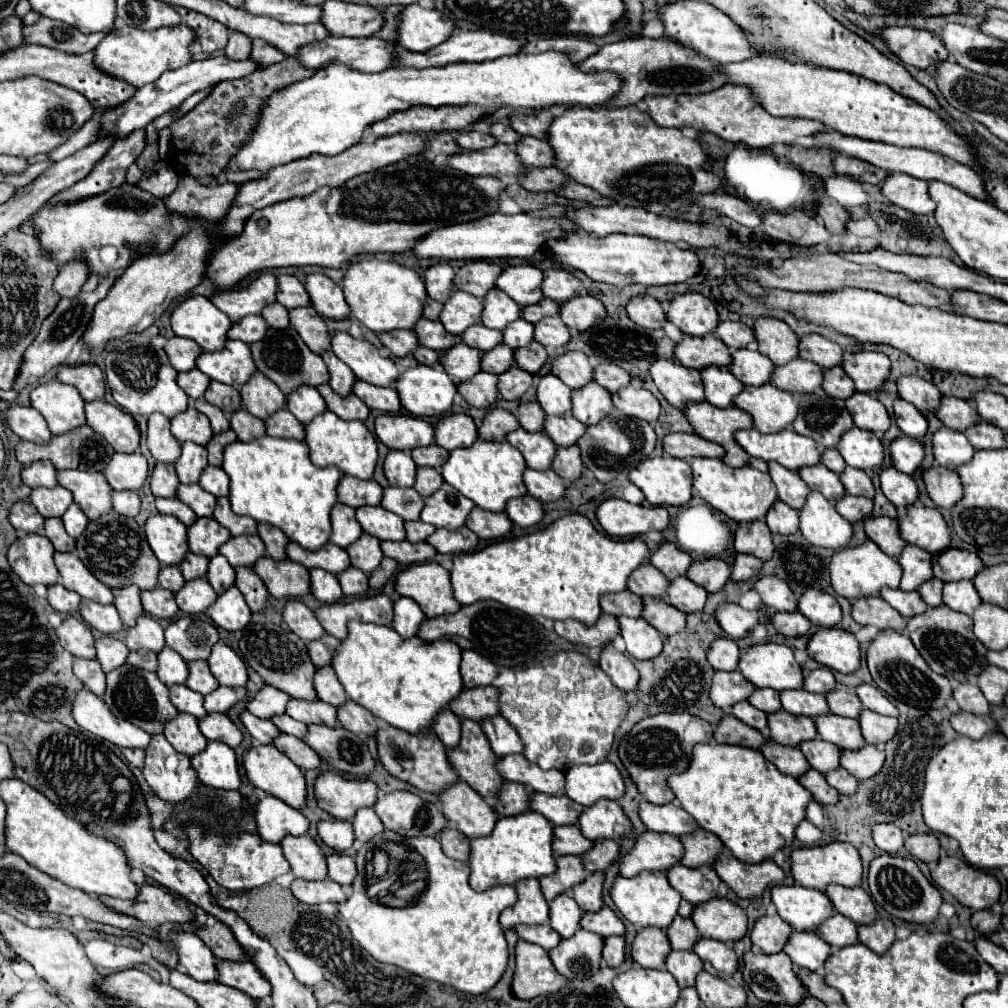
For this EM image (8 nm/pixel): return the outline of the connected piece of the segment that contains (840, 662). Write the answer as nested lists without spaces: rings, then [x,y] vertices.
[[[838,627],[820,629],[808,643],[808,655],[838,673],[854,673],[860,667],[860,645],[856,637]]]

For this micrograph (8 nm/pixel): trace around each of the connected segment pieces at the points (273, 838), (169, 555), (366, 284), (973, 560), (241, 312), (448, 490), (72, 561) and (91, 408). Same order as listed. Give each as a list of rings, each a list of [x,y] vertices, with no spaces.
[[[264,797],[256,805],[256,825],[262,839],[278,845],[286,835],[306,835],[310,821],[276,797]]]
[[[152,515],[146,521],[148,543],[162,565],[180,565],[188,555],[188,531],[170,515]]]
[[[367,256],[362,259],[364,261],[352,263],[348,267],[342,283],[344,297],[352,309],[352,315],[374,333],[414,329],[414,325],[422,319],[424,303],[428,299],[424,279],[416,271],[400,267],[398,263],[367,259]]]
[[[950,547],[940,555],[934,555],[934,575],[944,583],[974,579],[982,569],[986,569],[982,559],[966,549]]]
[[[270,271],[258,275],[250,285],[222,291],[212,297],[212,303],[224,311],[232,323],[242,321],[246,315],[260,315],[264,307],[276,301],[278,279]]]
[[[444,483],[438,493],[426,499],[420,519],[438,529],[462,529],[466,525],[466,517],[474,509],[474,503],[458,493],[452,485]]]
[[[56,553],[54,561],[56,561],[56,567],[60,571],[60,583],[66,589],[76,591],[84,599],[90,599],[90,601],[96,601],[96,603],[102,603],[102,605],[112,605],[114,603],[112,589],[102,585],[82,565],[82,561],[78,561],[78,557],[74,553]]]
[[[86,403],[86,421],[100,433],[118,453],[136,453],[140,447],[140,431],[130,413],[106,403]]]

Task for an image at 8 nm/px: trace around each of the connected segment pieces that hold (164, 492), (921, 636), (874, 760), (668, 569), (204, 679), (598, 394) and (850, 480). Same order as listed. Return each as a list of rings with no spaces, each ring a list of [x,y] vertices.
[[[156,465],[152,471],[152,493],[154,497],[164,497],[164,499],[174,499],[176,489],[180,485],[178,475],[174,471],[174,465]]]
[[[946,605],[928,609],[926,613],[914,617],[908,621],[908,635],[914,643],[914,647],[920,651],[928,667],[944,677],[948,677],[954,683],[978,683],[978,675],[986,669],[986,645],[976,639],[972,631],[974,623],[972,617],[952,611]]]
[[[864,745],[858,751],[842,751],[842,767],[858,781],[876,777],[884,767],[884,759],[884,751],[874,745]]]
[[[664,543],[656,553],[652,553],[650,563],[656,569],[660,569],[666,575],[668,581],[674,581],[676,577],[682,577],[682,575],[688,573],[694,559],[686,551],[678,549],[678,545]]]
[[[192,661],[192,663],[188,663],[188,669],[190,669],[190,677],[186,681],[186,687],[190,687],[196,693],[202,693],[202,695],[208,695],[218,689],[218,681],[212,675],[206,661]]]
[[[598,383],[574,391],[574,417],[584,425],[598,425],[598,421],[610,417],[612,409],[612,393]]]
[[[846,467],[844,473],[840,475],[840,479],[842,479],[842,485],[846,487],[846,493],[856,495],[856,497],[874,499],[874,493],[876,493],[874,483],[864,471],[858,471],[854,467]]]

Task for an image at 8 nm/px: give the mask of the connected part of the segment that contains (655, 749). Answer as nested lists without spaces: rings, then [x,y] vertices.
[[[660,713],[642,719],[632,731],[624,737],[618,747],[620,761],[626,771],[636,781],[640,793],[646,801],[654,805],[666,805],[674,801],[674,793],[668,787],[668,777],[684,773],[692,761],[694,745],[710,741],[708,723],[690,715],[690,713]]]

